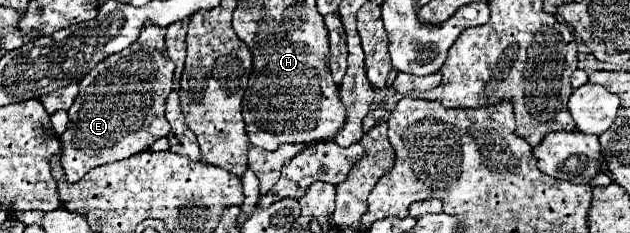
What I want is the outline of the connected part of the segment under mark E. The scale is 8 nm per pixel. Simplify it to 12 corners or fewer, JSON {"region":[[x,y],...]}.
{"region":[[163,27],[97,63],[59,135],[67,183],[171,131]]}

